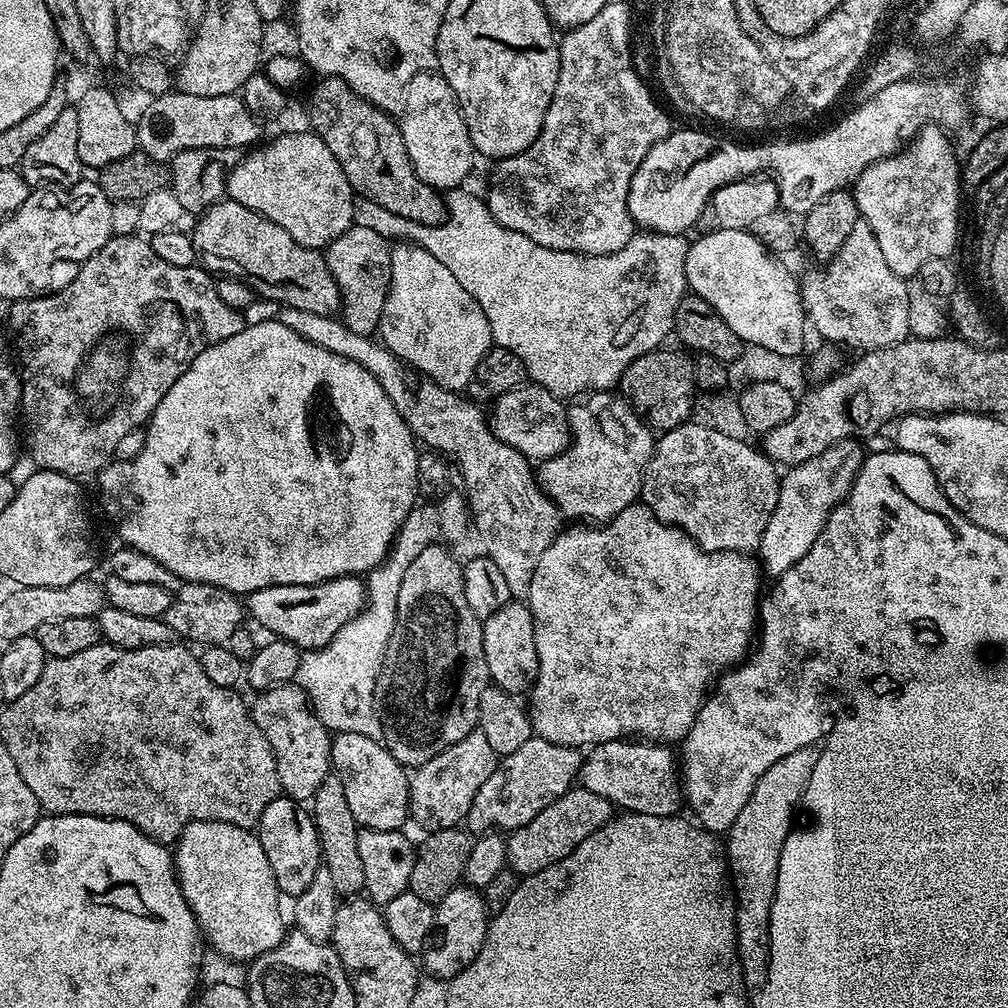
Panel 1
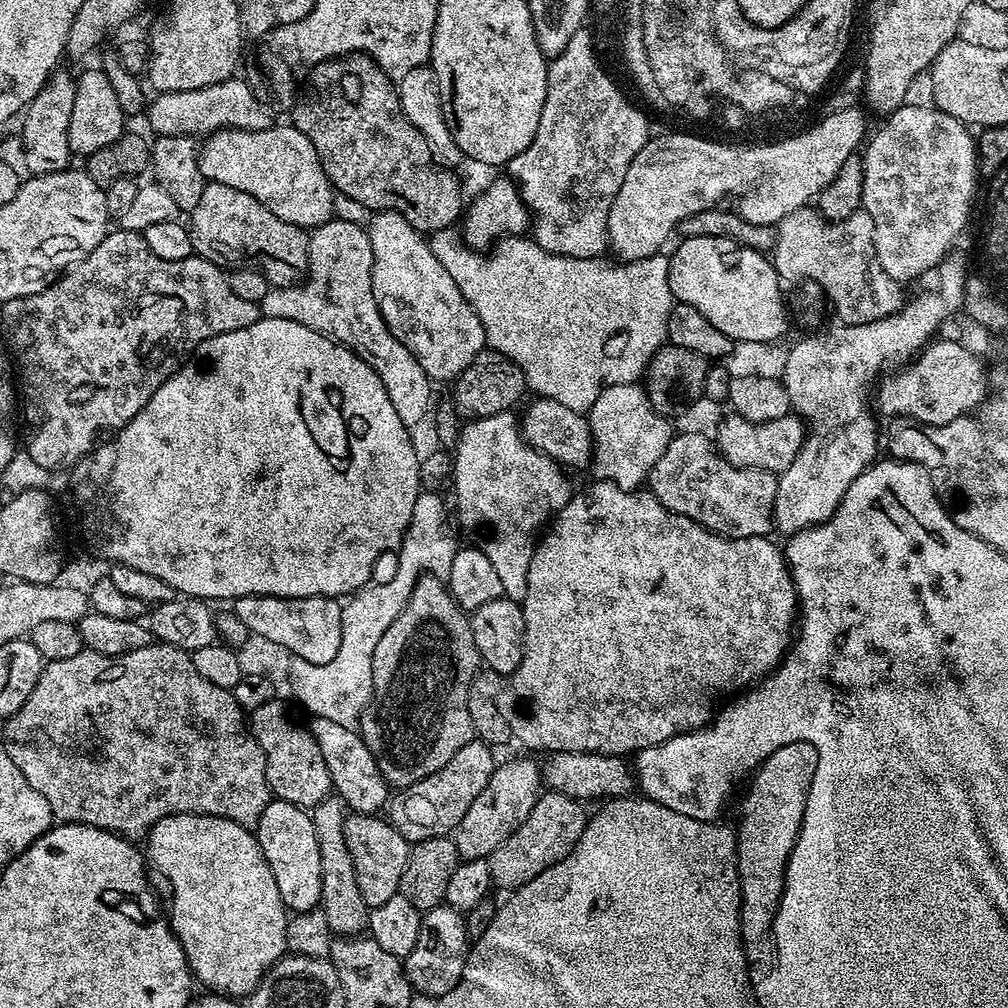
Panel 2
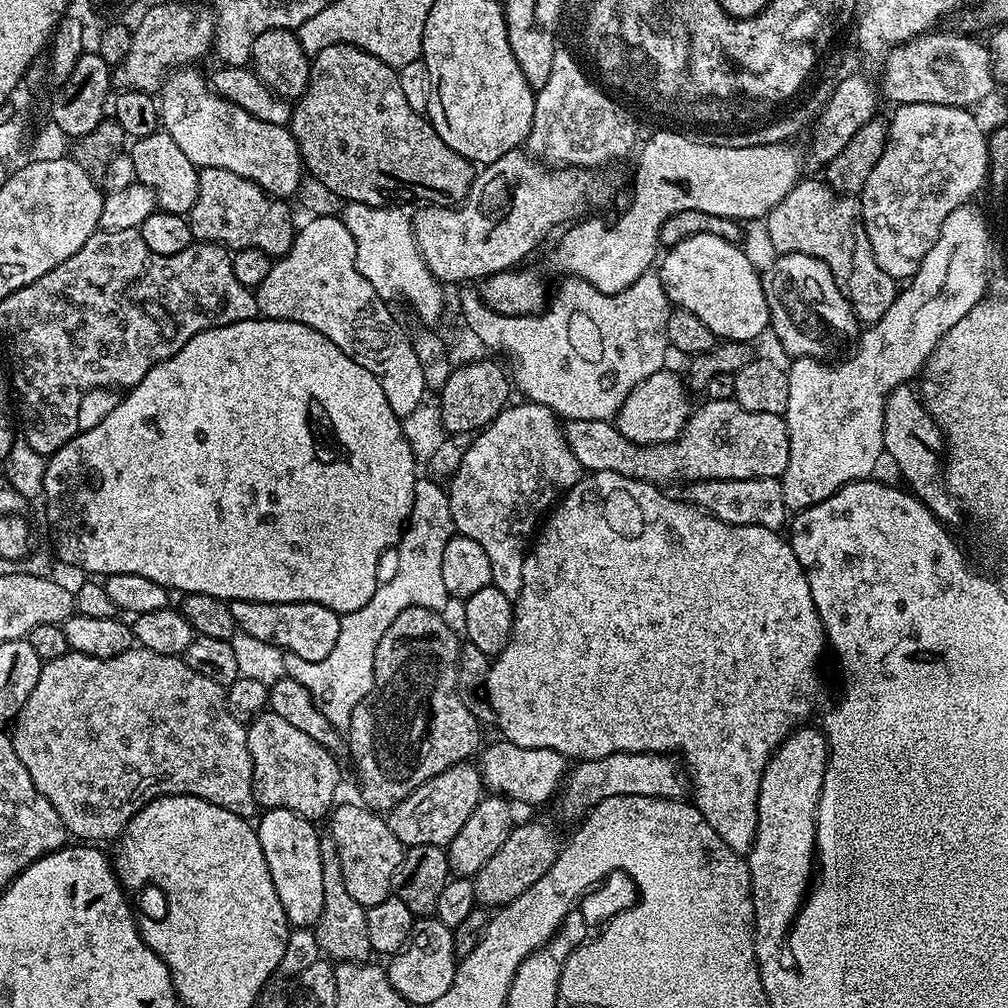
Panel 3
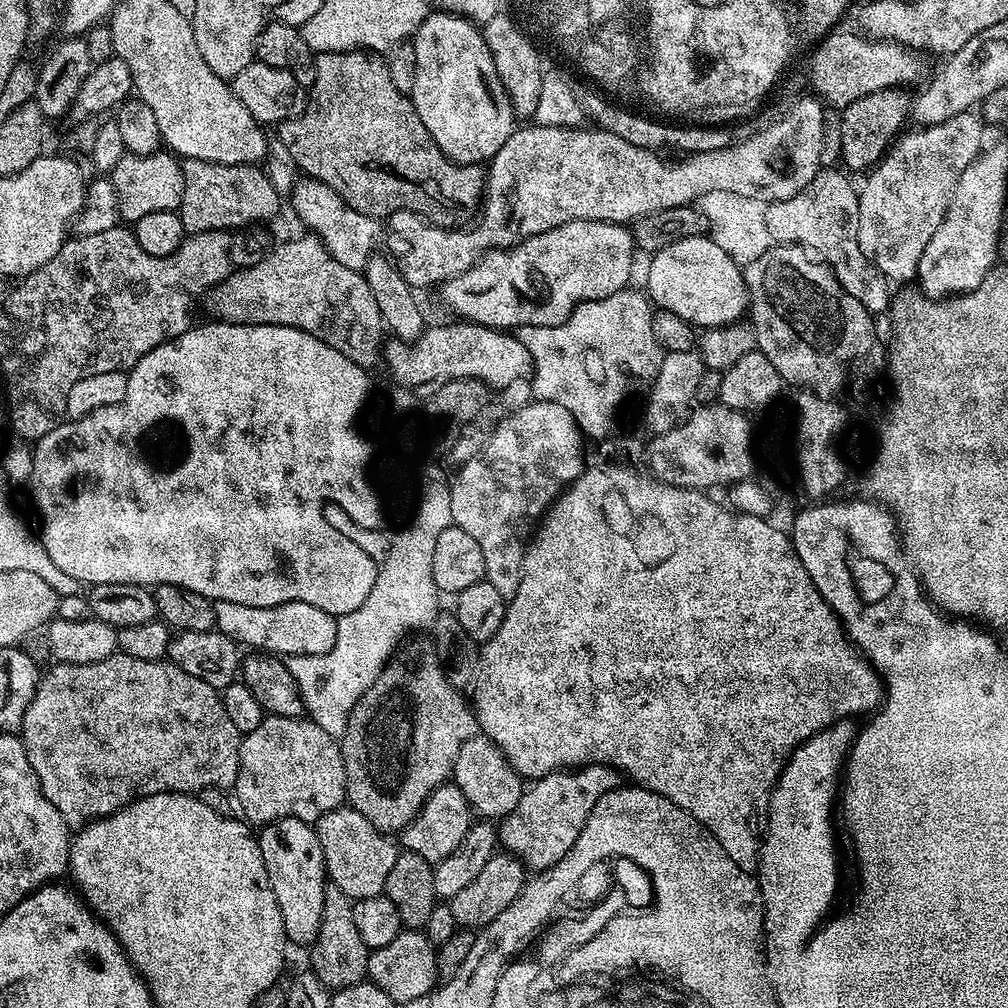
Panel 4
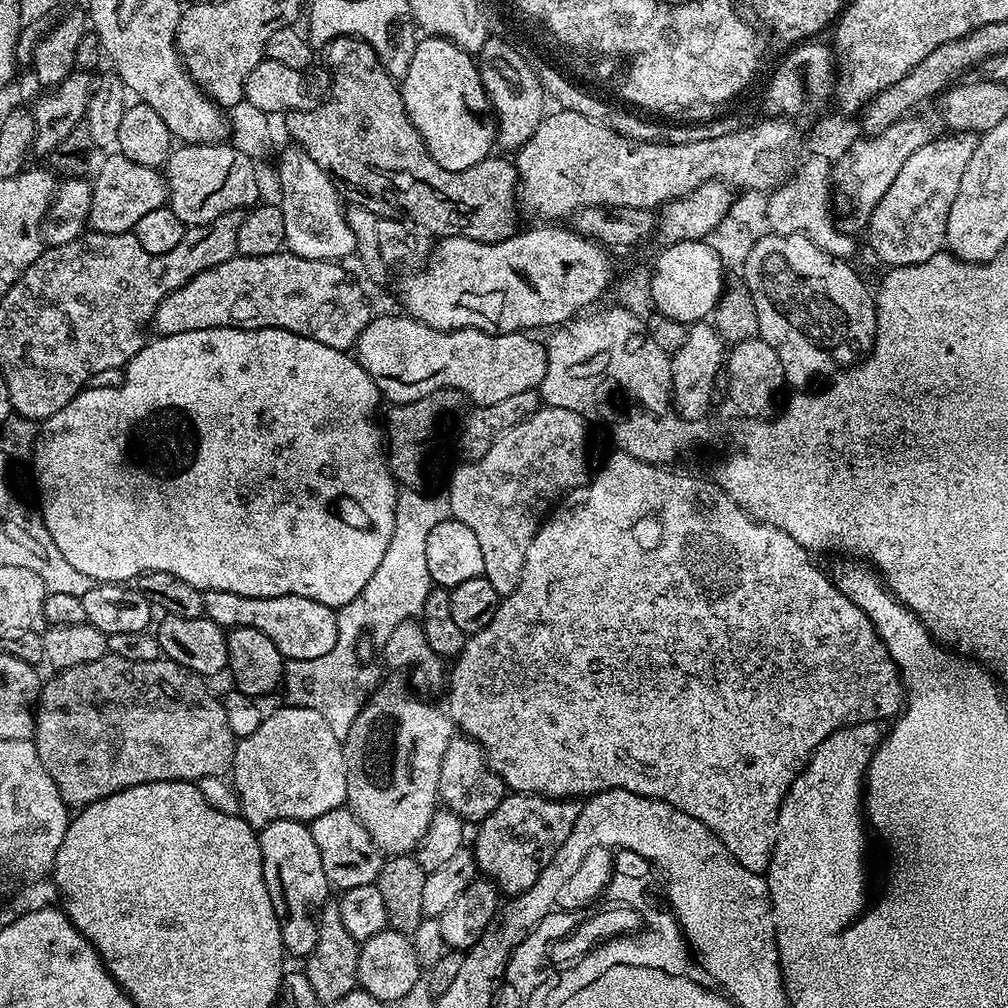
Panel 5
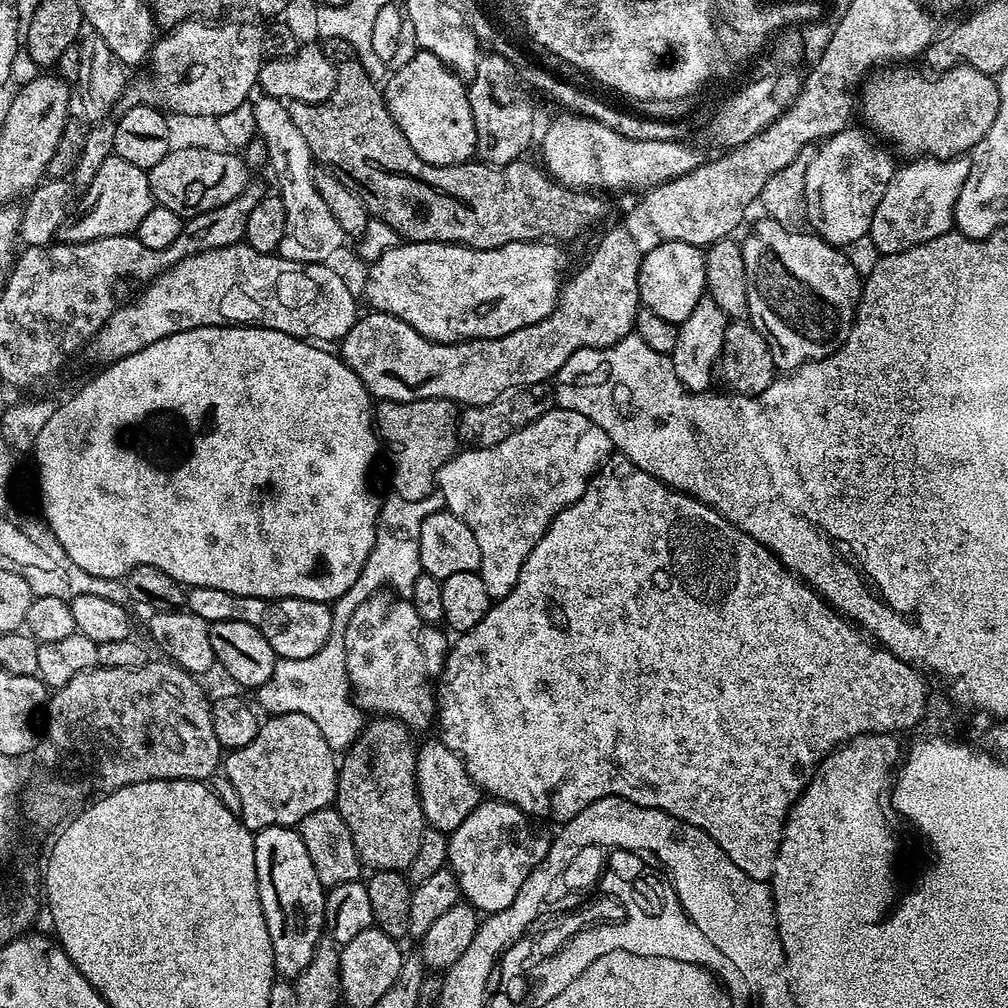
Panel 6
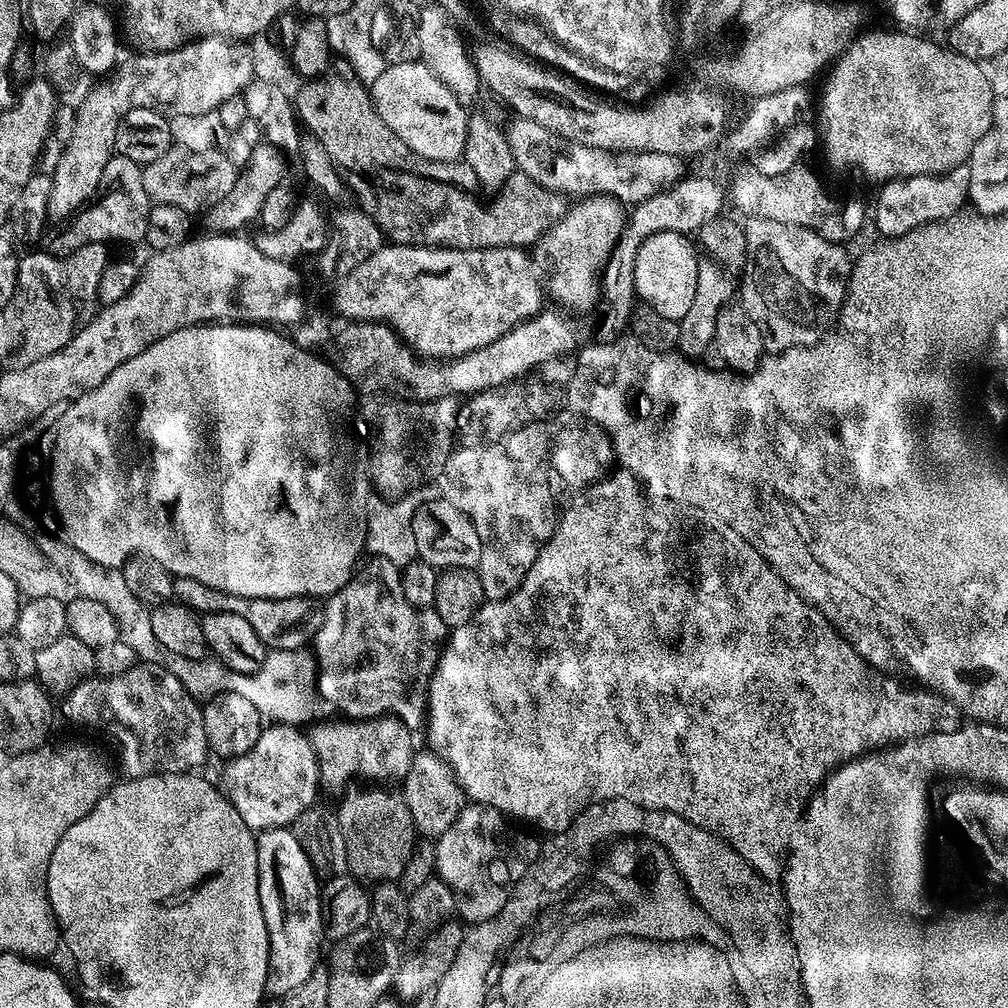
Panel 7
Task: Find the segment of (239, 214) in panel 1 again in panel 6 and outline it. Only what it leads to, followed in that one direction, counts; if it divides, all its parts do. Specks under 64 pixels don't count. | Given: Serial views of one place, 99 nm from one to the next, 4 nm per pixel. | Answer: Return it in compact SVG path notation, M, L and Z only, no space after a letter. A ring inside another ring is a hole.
M212 148L174 149L168 152L166 158L162 158L162 162L158 162L158 166L147 169L153 201L159 207L174 210L174 214L178 214L181 218L197 216L214 210L218 206L226 206L226 202L238 198L238 194L242 194L248 189L250 183L248 168L244 165L243 158L235 156L235 154L237 153L232 150L219 152Z

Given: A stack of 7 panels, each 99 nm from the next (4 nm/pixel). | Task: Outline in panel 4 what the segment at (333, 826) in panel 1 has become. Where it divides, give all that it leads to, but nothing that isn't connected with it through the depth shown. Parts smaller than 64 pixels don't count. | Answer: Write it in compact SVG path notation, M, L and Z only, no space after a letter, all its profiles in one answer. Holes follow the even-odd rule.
M331 882L324 885L324 905L322 906L322 926L318 926L318 938L310 945L312 964L310 971L330 990L349 988L365 983L368 975L368 953L370 949L362 942L358 934L358 925L354 922L352 899Z

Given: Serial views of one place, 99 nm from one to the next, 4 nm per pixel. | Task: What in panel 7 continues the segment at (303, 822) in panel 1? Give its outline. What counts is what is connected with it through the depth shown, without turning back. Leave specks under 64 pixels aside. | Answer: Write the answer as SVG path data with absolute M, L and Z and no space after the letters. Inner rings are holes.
M291 827L267 828L256 836L256 853L258 854L258 898L262 902L262 918L266 920L268 935L268 984L266 992L269 997L283 998L290 994L315 970L322 960L320 944L325 943L322 912L320 910L321 881L312 867L310 858L306 858L306 850L294 838Z

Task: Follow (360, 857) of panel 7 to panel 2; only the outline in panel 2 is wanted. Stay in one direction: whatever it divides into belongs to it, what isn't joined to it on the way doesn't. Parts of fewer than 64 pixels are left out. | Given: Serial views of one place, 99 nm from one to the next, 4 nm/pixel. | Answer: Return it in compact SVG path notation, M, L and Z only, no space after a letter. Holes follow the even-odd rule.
M431 574L422 577L410 594L410 602L406 602L406 606L402 606L402 614L398 614L398 618L394 618L394 622L390 622L390 630L386 630L386 634L382 634L382 638L374 650L372 702L368 709L360 715L358 725L360 736L366 742L366 746L370 746L370 752L374 754L374 758L378 762L378 770L389 786L399 790L410 787L414 782L422 782L422 778L442 770L442 766L446 766L446 762L450 762L450 758L454 758L454 754L458 754L458 750L462 750L462 746L466 746L472 741L474 733L468 705L468 691L470 682L476 677L477 672L481 671L481 668L482 661L478 654L478 646L474 646L474 630L469 613L458 606L458 602L448 591L447 583L441 577Z

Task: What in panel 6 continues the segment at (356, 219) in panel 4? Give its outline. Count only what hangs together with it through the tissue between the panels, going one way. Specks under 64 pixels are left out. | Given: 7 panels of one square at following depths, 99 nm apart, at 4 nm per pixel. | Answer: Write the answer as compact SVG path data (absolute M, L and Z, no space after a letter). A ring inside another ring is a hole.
M261 95L260 101L253 103L254 122L259 139L264 139L268 147L268 156L272 159L272 168L276 171L276 184L281 202L286 206L286 234L282 234L282 242L278 255L283 260L293 260L299 264L322 262L338 247L346 244L346 235L342 226L333 220L330 210L324 207L322 195L315 186L315 174L312 151L306 146L306 138L294 126L294 118L290 118L288 104L283 100L275 100L273 96Z

